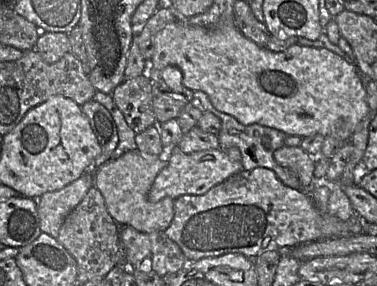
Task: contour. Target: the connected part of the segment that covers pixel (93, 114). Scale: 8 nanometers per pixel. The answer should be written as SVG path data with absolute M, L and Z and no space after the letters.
M89 100L81 106L90 126L101 146L101 154L96 158L93 167L99 167L111 159L118 145L118 133L115 121L105 106L95 100Z

